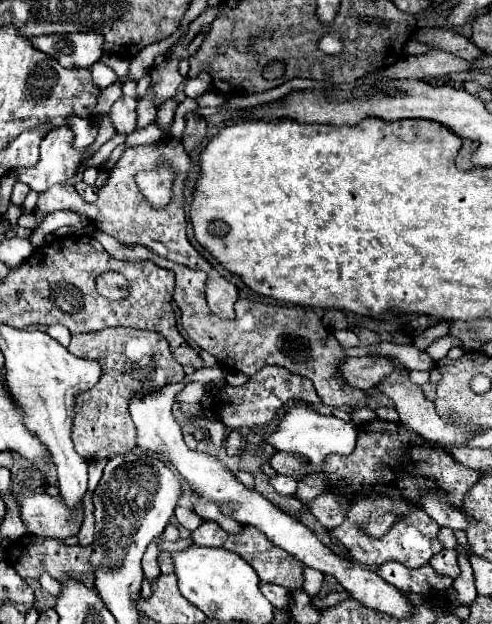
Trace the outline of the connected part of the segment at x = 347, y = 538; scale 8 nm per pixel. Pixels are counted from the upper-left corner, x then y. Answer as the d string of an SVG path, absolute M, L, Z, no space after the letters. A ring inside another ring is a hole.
M373 496L373 498L367 498L367 500L361 500L361 502L355 502L349 512L347 512L347 518L341 526L337 526L337 530L333 530L331 534L349 550L351 558L355 558L355 562L359 564L365 564L365 566L381 566L389 560L395 560L395 562L401 562L403 566L407 568L419 568L419 566L425 566L429 564L429 560L439 554L443 550L443 544L441 540L437 538L441 526L425 512L425 510L415 510L415 506L407 506L405 502L395 502L391 498L383 498L383 496ZM375 508L385 508L385 510L395 510L397 514L401 514L401 520L393 526L393 530L389 534L385 534L381 540L375 540L375 538L369 538L365 536L357 526L361 522L369 522L369 514L375 510Z

